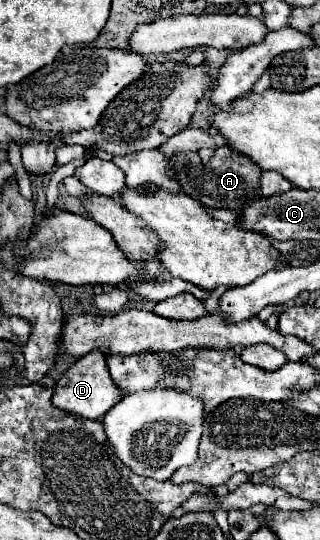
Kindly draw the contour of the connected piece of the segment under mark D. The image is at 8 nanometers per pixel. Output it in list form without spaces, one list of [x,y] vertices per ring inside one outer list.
[[[91,353],[85,355],[81,359],[77,359],[59,379],[55,385],[55,393],[53,393],[53,405],[69,411],[73,415],[85,417],[85,419],[95,419],[101,421],[103,415],[121,401],[121,391],[119,387],[115,387],[109,371],[107,371],[107,363],[105,363],[105,355],[103,353]]]

